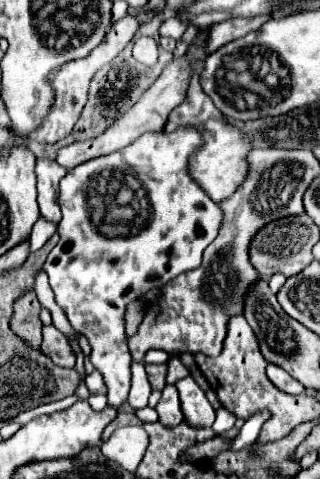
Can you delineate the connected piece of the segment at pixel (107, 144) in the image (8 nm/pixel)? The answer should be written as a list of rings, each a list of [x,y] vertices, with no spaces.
[[[180,56],[180,58],[174,58],[166,68],[164,72],[160,74],[160,78],[142,94],[142,98],[124,114],[120,116],[118,120],[114,120],[102,134],[98,134],[96,138],[90,138],[90,140],[84,140],[84,142],[72,142],[64,148],[58,150],[56,154],[56,162],[66,168],[66,170],[72,170],[76,168],[78,164],[86,162],[86,160],[92,160],[104,154],[110,154],[110,152],[116,152],[128,144],[132,144],[132,140],[136,140],[136,136],[144,134],[144,132],[158,132],[158,130],[164,130],[164,124],[168,120],[168,114],[172,112],[172,108],[176,108],[180,104],[180,100],[184,100],[184,92],[186,92],[186,86],[188,86],[188,74],[190,72],[190,60],[186,56]]]

